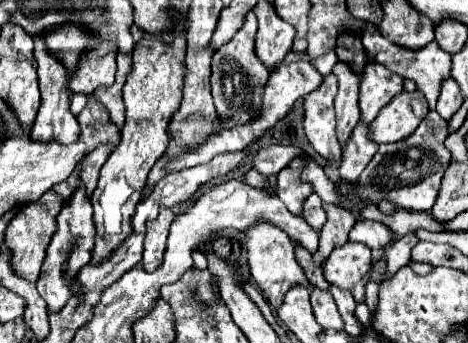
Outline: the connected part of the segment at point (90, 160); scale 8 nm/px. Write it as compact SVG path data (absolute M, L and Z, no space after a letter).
M101 143L101 147L97 147L95 151L91 151L91 153L83 159L83 163L81 163L81 181L83 181L83 185L85 185L85 189L87 189L89 195L91 195L91 193L95 191L95 187L97 187L99 169L101 169L101 165L107 161L111 149L113 149L113 145Z

